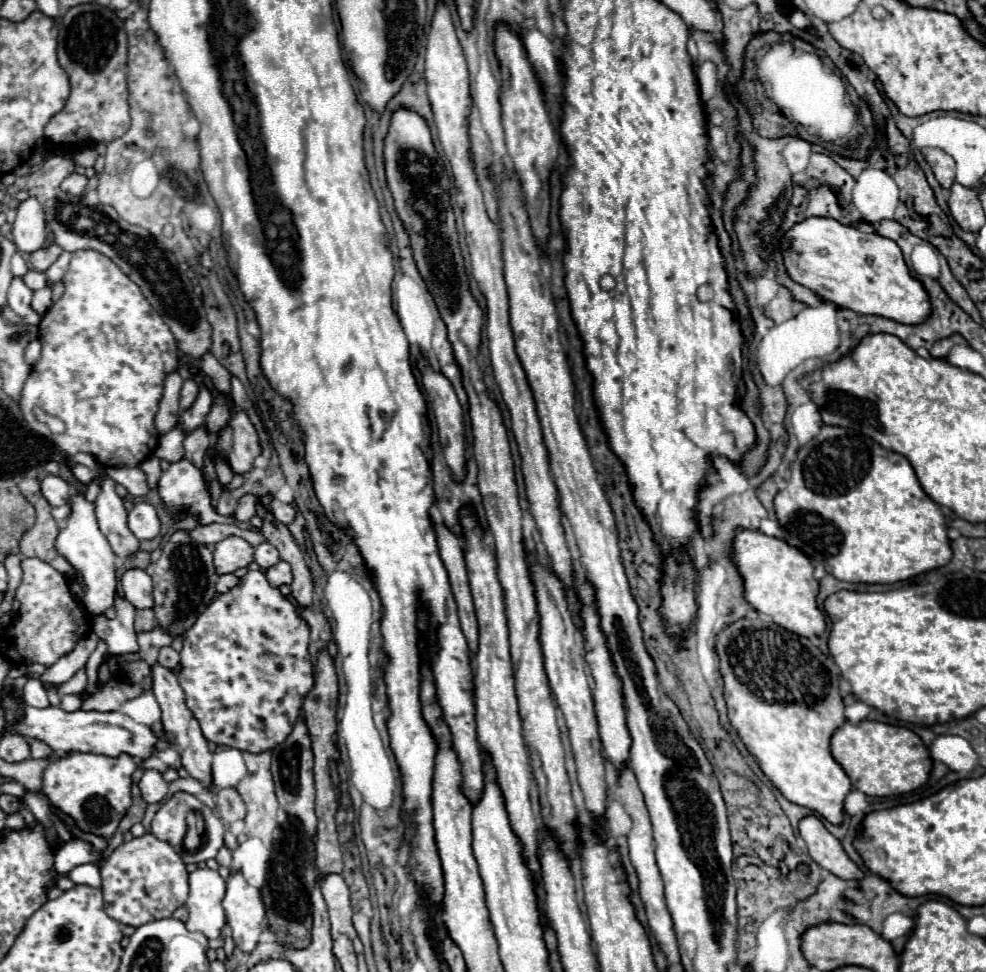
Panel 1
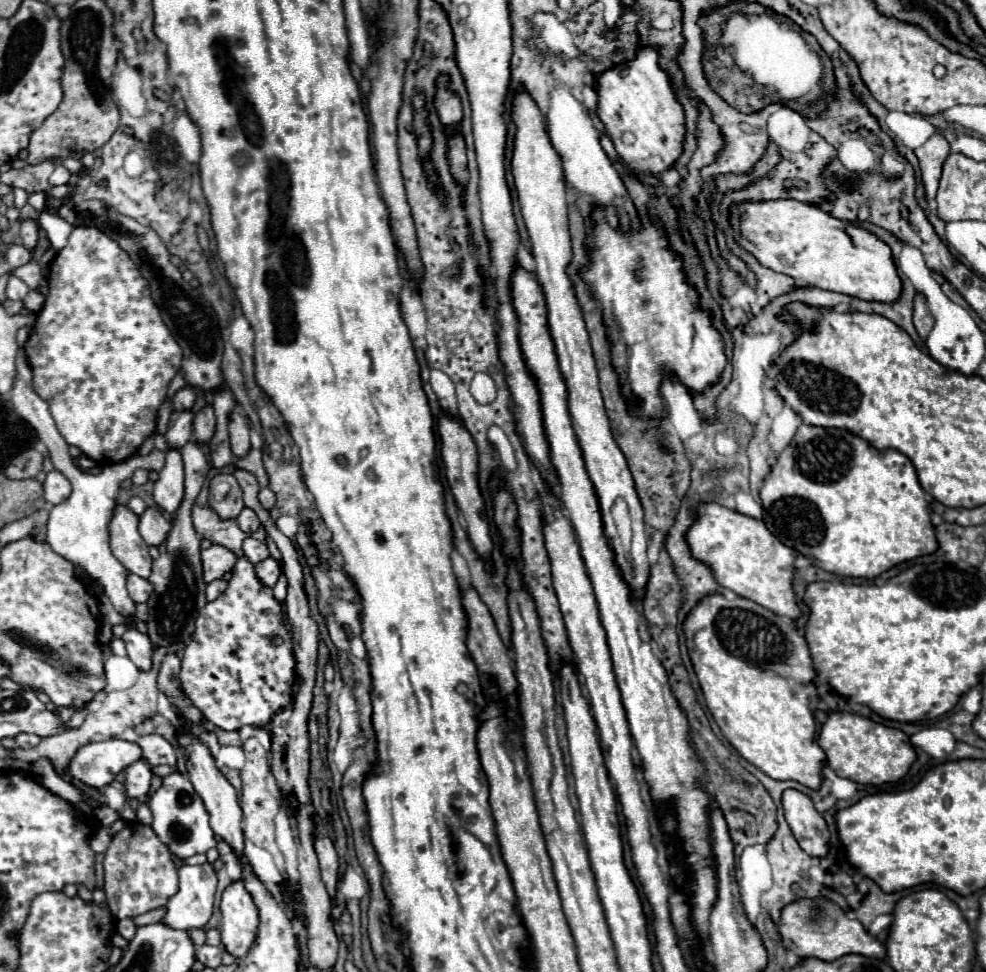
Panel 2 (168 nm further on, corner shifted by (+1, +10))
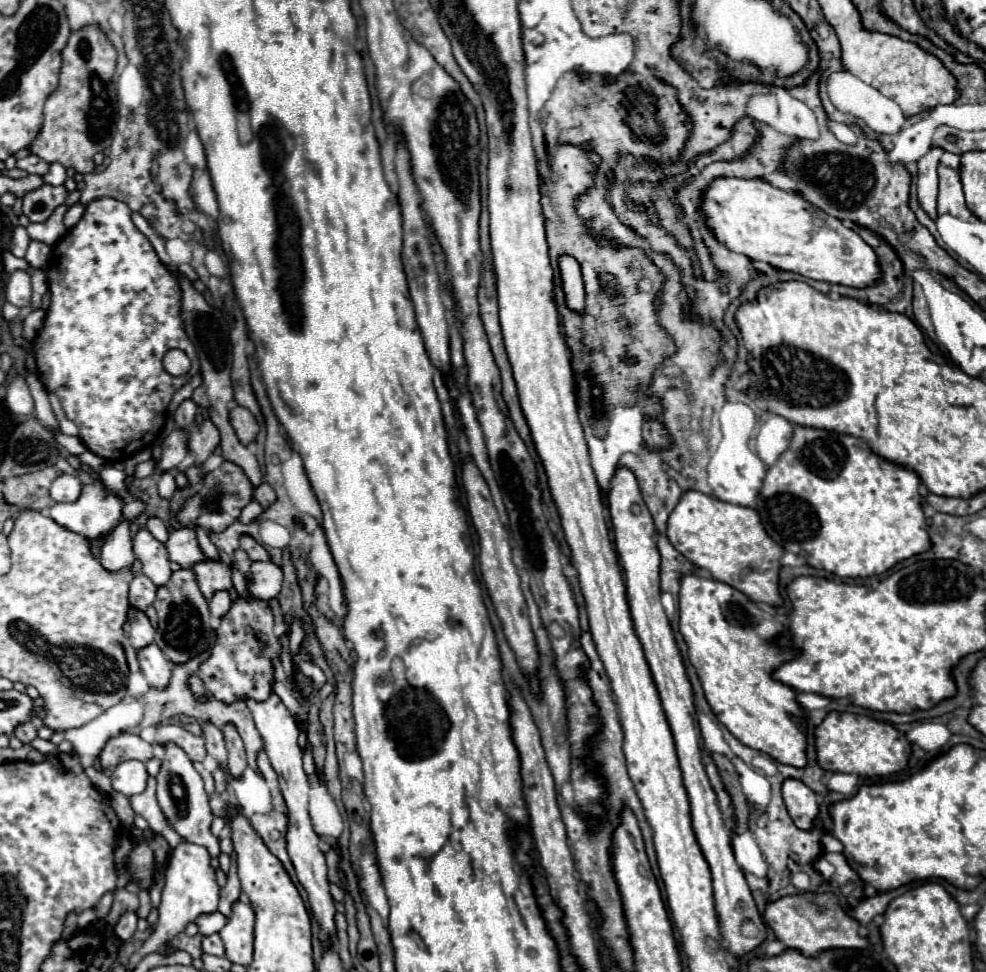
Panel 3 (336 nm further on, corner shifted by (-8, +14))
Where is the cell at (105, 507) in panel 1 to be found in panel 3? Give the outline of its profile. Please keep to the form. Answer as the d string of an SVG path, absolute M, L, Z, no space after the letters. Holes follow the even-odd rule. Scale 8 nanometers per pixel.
M138 530L132 544L136 558L142 562L142 574L146 574L156 586L166 586L172 576L166 548L148 530Z

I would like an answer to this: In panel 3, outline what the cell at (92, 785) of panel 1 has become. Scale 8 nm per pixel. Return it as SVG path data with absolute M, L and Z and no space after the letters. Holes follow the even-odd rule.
M120 734L112 738L106 748L100 754L102 768L114 768L120 762L132 760L132 758L152 758L152 744L142 740L138 734Z

